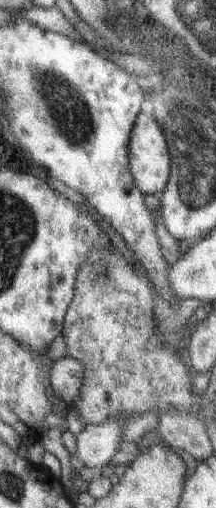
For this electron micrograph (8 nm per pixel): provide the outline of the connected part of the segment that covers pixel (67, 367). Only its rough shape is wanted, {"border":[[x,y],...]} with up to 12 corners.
{"border":[[71,356],[51,363],[49,383],[59,399],[79,397],[83,364]]}

